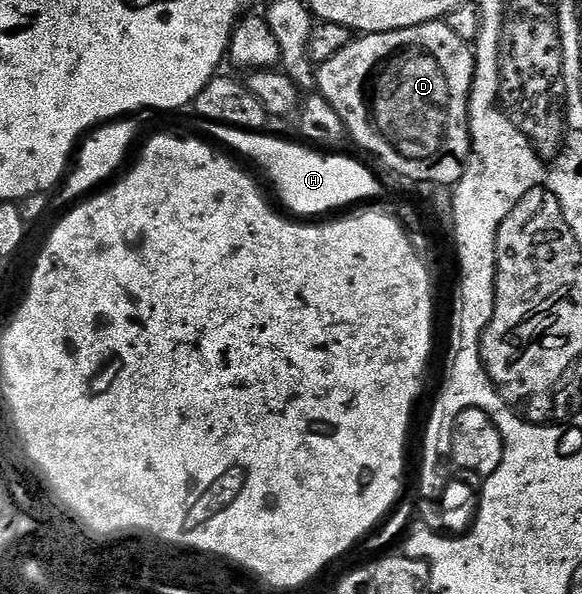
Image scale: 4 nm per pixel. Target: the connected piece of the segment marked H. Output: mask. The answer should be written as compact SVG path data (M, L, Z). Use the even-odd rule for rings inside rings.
M222 126L217 129L217 132L219 138L228 147L235 148L240 155L247 156L250 160L255 160L270 175L271 182L278 187L283 202L295 212L293 213L295 217L322 218L325 217L322 216L325 212L330 212L333 208L342 208L345 204L358 204L361 200L370 200L382 188L381 182L360 161L353 160L350 156L323 154L301 143L289 144L286 140L277 140L274 136L241 128Z

